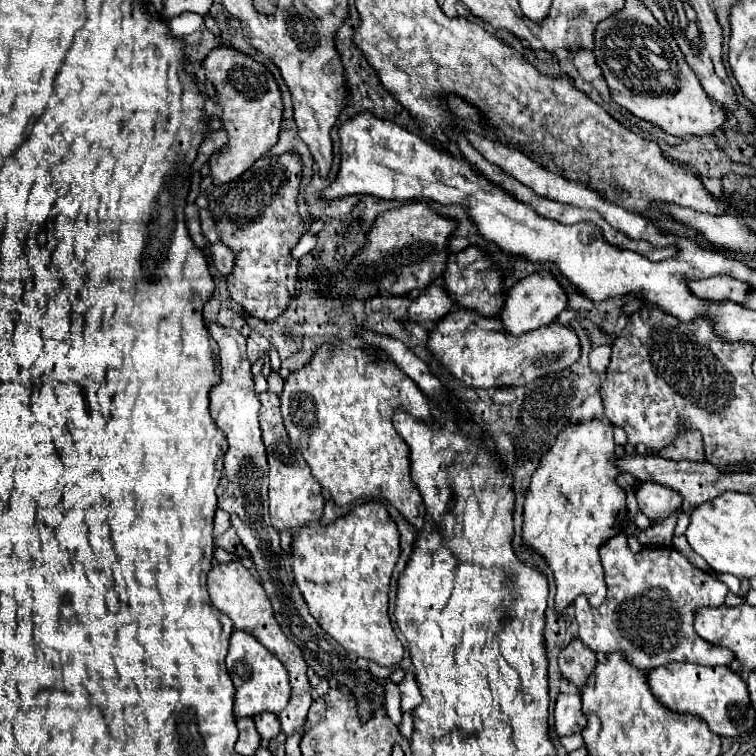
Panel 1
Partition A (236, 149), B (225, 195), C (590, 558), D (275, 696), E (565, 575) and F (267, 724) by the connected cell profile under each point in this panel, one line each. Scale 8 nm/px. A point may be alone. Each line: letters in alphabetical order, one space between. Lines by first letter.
A
B
C E
D
F

